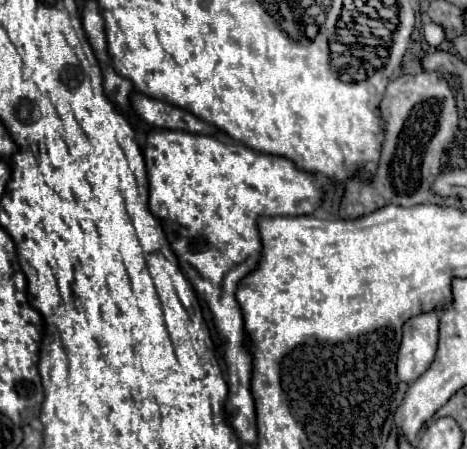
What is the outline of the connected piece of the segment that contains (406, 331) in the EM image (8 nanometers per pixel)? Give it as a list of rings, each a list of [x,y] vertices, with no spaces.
[[[439,312],[413,316],[403,324],[403,340],[397,356],[397,376],[403,382],[417,380],[433,362],[437,352]]]

